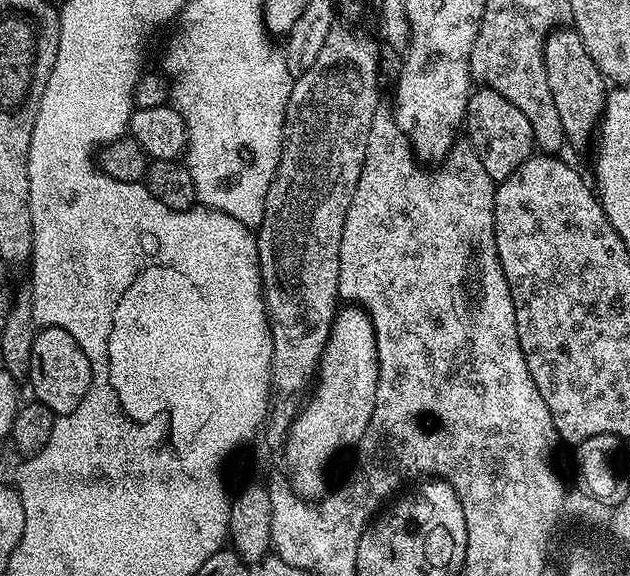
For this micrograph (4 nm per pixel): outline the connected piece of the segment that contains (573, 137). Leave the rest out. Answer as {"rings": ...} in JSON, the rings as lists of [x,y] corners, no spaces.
{"rings":[[[556,29],[548,35],[543,46],[543,64],[545,77],[549,81],[549,93],[553,93],[553,105],[557,105],[566,142],[579,147],[590,139],[592,142],[593,132],[607,104],[609,83],[597,65],[593,65],[593,57],[589,57],[579,34],[573,29],[563,30]]]}

